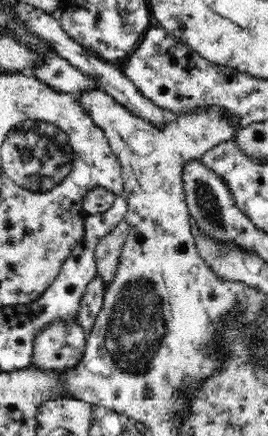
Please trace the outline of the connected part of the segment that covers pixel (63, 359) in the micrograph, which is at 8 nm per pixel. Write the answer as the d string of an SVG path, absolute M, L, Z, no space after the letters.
M54 320L48 328L38 330L30 366L56 372L74 368L80 358L84 358L86 342L86 334L82 326L78 326L78 320Z

